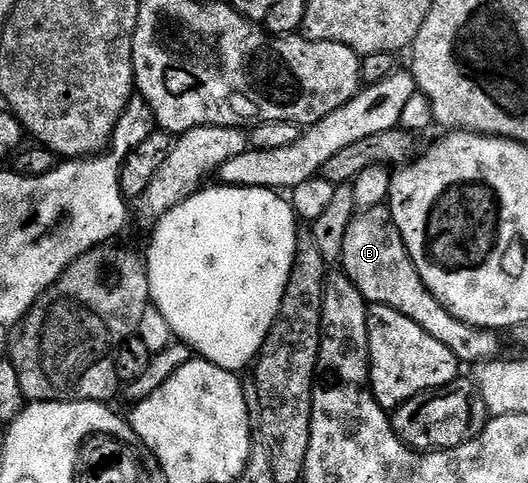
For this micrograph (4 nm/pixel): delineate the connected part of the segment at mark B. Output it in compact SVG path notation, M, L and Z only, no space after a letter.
M387 207L357 211L349 224L349 229L346 230L346 236L338 245L340 245L340 260L344 263L342 265L344 275L350 278L350 282L354 282L362 298L369 304L390 306L398 310L398 314L406 314L406 318L418 322L418 326L422 326L426 334L438 338L438 342L442 342L442 346L446 346L446 350L450 350L456 359L465 365L473 366L495 360L501 355L500 340L496 337L499 335L495 331L475 328L454 318L454 314L450 314L450 310L446 310L442 302L438 302L438 298L430 294L426 282L422 282L406 250L402 234Z

